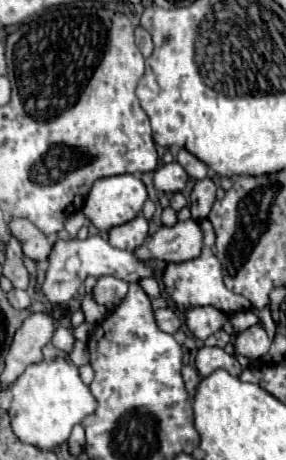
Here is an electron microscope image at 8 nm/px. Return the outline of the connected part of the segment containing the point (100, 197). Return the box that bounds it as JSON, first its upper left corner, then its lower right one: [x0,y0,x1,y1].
[83,175,147,231]

